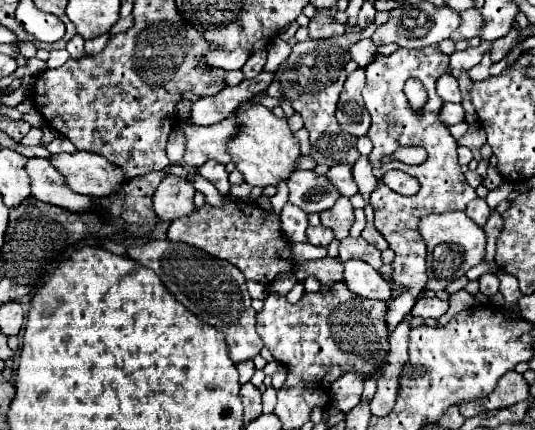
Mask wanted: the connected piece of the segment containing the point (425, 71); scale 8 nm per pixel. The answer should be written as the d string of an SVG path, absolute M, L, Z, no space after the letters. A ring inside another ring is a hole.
M428 46L420 50L406 50L398 48L390 56L376 56L374 62L366 66L366 86L362 90L366 110L372 116L372 126L368 132L368 138L374 144L374 150L370 154L370 162L374 168L374 176L378 178L376 190L370 194L370 206L376 214L376 230L386 238L388 246L394 250L396 258L392 262L392 282L400 284L400 288L412 292L414 296L420 294L426 288L428 276L426 276L427 248L420 232L418 222L426 214L444 214L454 210L466 210L468 202L476 198L476 190L468 186L464 172L460 170L458 156L456 156L456 142L444 124L440 124L438 114L442 108L442 100L434 90L434 84L440 74L448 70L448 56L440 52L438 46ZM408 78L418 78L424 88L428 90L428 102L422 112L414 112L408 104L408 98L404 94L404 82ZM418 144L428 150L428 160L420 166L408 166L402 162L388 162L382 164L380 160L384 156L390 156L400 146ZM388 170L402 170L414 176L420 182L420 192L416 196L400 196L392 192L388 186L382 184L382 176Z

